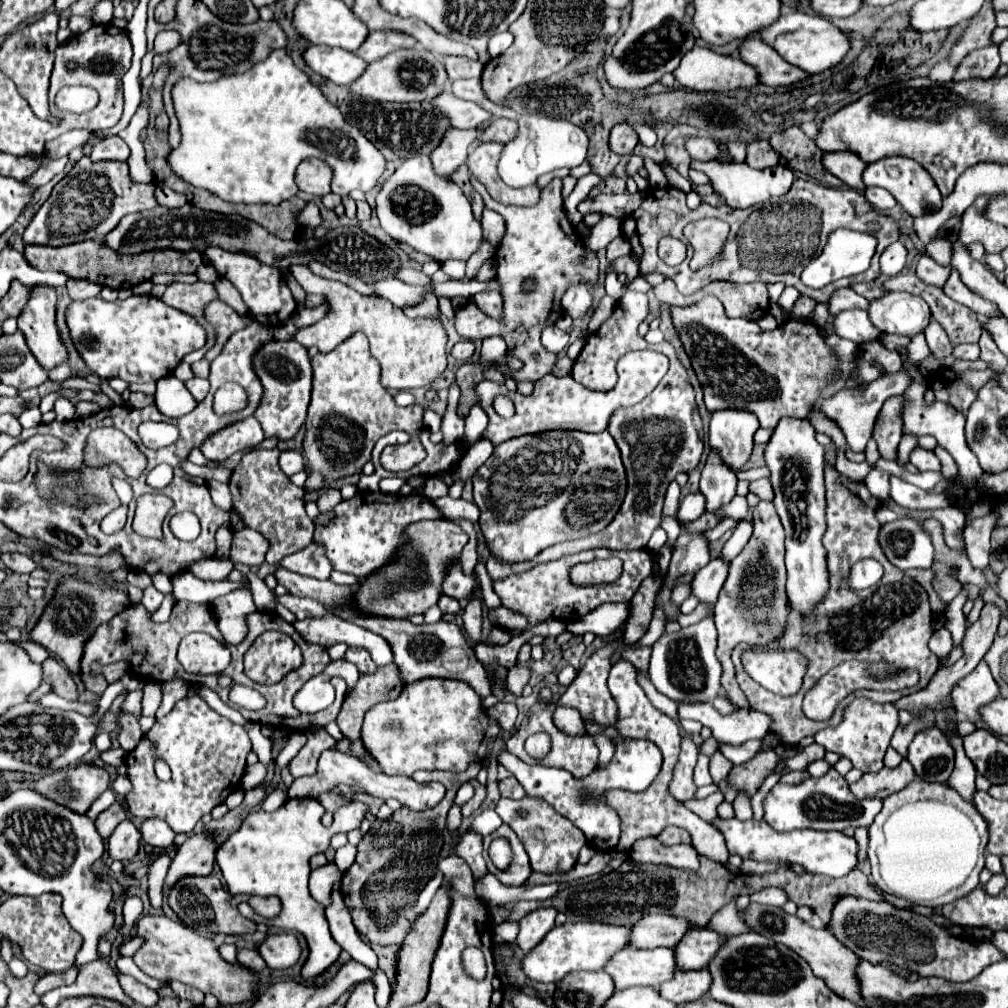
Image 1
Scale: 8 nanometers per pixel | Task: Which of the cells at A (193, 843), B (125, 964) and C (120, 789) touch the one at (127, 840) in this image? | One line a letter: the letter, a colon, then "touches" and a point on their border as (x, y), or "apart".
A: apart
B: apart
C: apart

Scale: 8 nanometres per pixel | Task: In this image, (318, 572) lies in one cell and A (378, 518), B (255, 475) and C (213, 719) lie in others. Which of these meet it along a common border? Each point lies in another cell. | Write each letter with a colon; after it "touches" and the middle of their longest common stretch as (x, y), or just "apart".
A: touches (324, 553)
B: touches (294, 552)
C: apart

